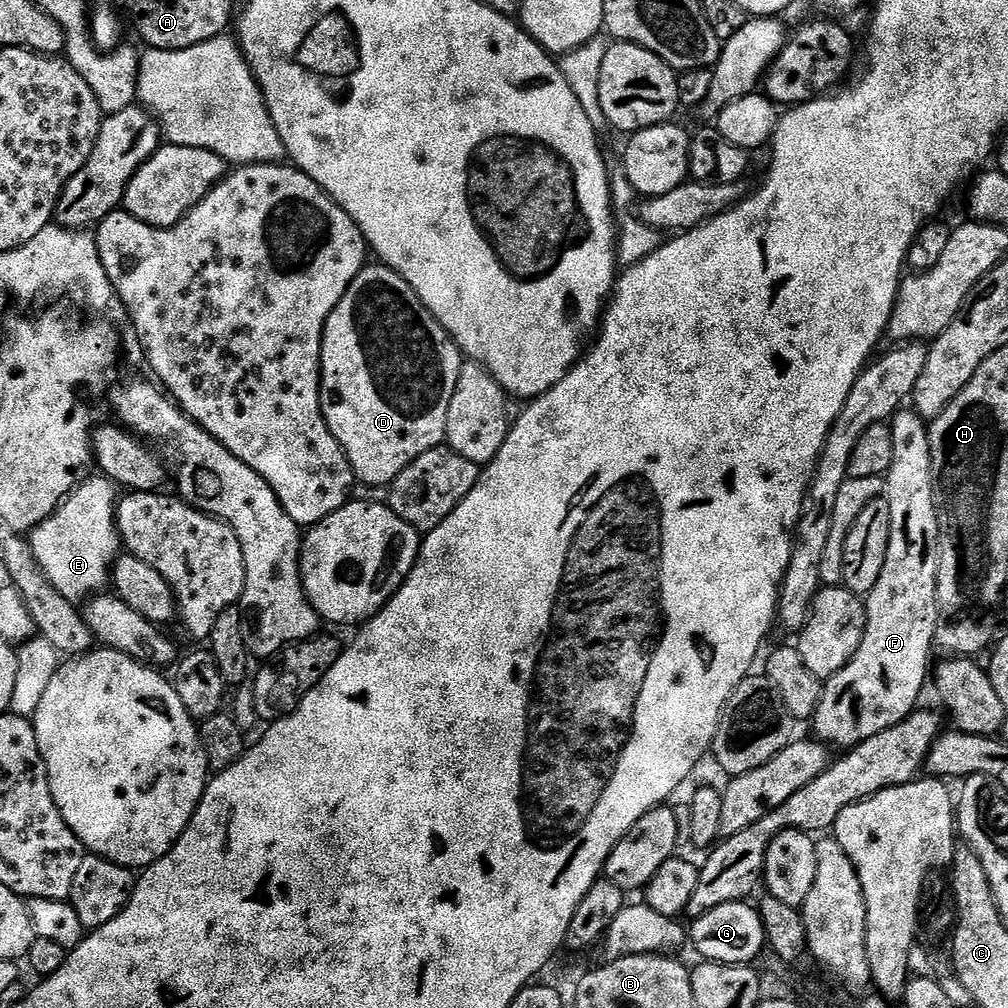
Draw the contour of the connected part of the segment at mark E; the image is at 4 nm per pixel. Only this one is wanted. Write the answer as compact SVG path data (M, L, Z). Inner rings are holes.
M103 474L89 475L88 479L81 480L67 496L60 502L59 508L50 518L46 518L30 533L32 553L40 572L62 594L65 600L84 602L97 595L103 584L107 585L110 573L117 557L122 552L120 532L116 529L116 506L118 503L118 485L109 476Z

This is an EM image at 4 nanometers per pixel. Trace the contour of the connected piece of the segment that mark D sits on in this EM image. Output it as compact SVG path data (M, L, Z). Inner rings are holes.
M372 262L361 270L358 278L354 278L354 282L350 282L346 294L342 294L342 300L338 302L338 306L334 306L330 318L326 318L326 326L322 334L320 405L322 414L326 418L326 426L330 430L330 434L334 434L334 438L342 446L344 457L348 459L352 467L352 475L359 483L379 488L391 485L393 478L402 474L402 470L406 470L406 466L410 466L410 462L414 462L431 448L441 447L445 443L446 410L450 410L450 398L454 395L454 386L458 386L461 363L462 353L452 335L432 317L430 310L426 310L426 306L418 298L418 294L414 294L414 290L410 290L410 286L397 272L390 270L385 264Z

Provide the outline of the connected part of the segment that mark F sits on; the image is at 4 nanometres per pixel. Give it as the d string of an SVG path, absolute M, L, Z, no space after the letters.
M908 406L901 408L890 423L894 438L894 462L890 462L886 477L886 499L890 506L890 546L886 546L886 566L882 566L878 583L864 600L866 626L862 642L848 665L823 681L824 689L810 721L810 727L816 731L813 732L815 739L839 750L866 742L866 738L882 734L882 730L902 722L910 713L917 711L919 704L916 703L920 700L924 679L930 676L928 659L934 653L936 619L940 613L936 605L938 514L932 489L928 424Z

